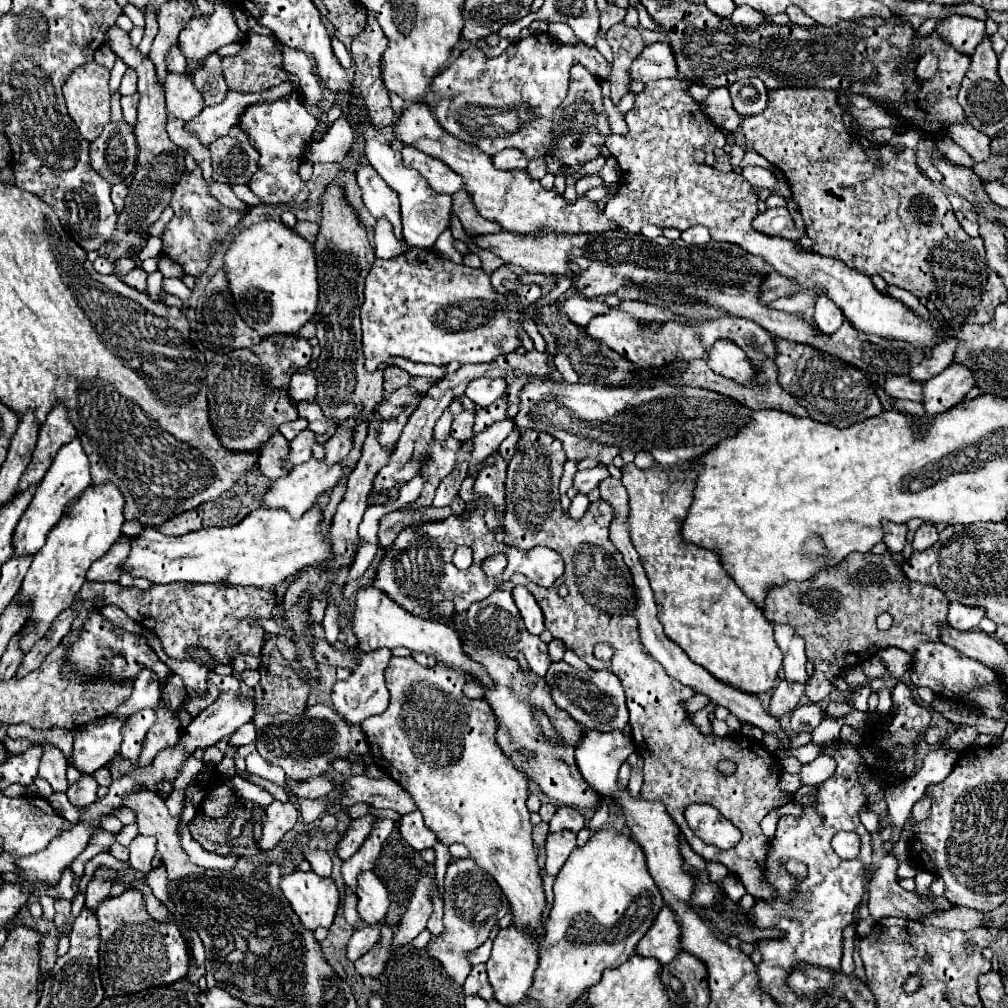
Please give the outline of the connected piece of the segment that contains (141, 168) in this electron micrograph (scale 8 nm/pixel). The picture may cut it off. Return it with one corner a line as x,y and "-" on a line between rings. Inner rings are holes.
113,25
107,31
105,45
111,47
115,55
119,55
129,67
133,67
139,75
139,115
135,123
135,135
137,135
137,147
139,147
139,157
135,165
135,175
129,185
129,195
125,199
123,211
119,213
115,231
109,241
105,241
99,247
99,255
107,257
113,265
117,275
125,275
127,271
133,271
137,265
133,261
133,255
139,255
145,243
149,241
149,233
145,231
149,225
157,221
161,211
171,203
171,195
175,189
175,183
179,183
181,173
185,171
185,151
179,149
167,135
165,123
167,123
167,109
165,109
165,97
163,89
159,89
159,83
155,79
155,67
149,57
141,57
137,47
131,45
129,35
121,31
117,25

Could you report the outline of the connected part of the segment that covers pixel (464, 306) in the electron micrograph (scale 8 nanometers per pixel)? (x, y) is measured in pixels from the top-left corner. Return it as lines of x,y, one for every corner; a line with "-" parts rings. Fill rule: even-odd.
407,249
395,259
375,259
367,279
365,279
365,303
361,307
361,323
363,323
363,353
365,353
365,369
375,371
379,363
387,361
393,355
419,361
419,363
431,363
431,365
445,365
451,361
459,363
491,363
499,355
511,353
521,347
519,333
523,333
523,321
529,319
537,325
545,325
551,335
557,339
559,345
567,343
583,343
583,339
591,339
583,327
571,323
559,311
559,303
547,303
537,305
531,303
527,307
521,307
519,297
511,291
505,295
499,293
491,285
491,275
485,273
481,267
471,269
465,265
457,265
453,261
437,257
437,253
419,251
419,249

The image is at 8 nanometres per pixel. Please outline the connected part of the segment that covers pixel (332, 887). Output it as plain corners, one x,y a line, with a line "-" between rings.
295,871
291,875
281,877
281,891
307,929
313,931
317,927
325,927
325,929
331,927
335,911
339,907
339,891
331,877
319,877
313,871

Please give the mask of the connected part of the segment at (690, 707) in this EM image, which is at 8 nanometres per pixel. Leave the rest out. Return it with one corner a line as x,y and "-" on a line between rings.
697,693
685,703
685,707
690,713
694,713
703,709
708,704
709,700
706,695

